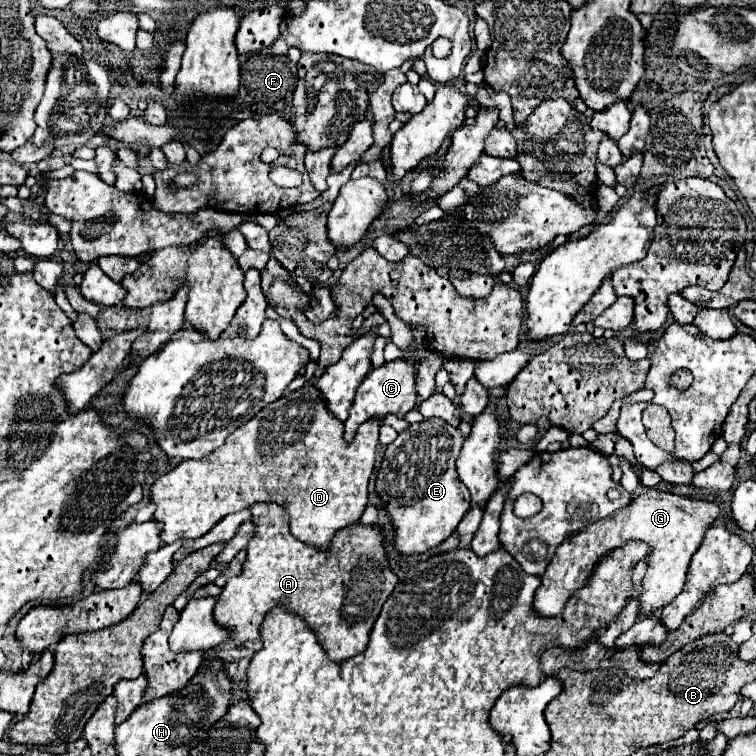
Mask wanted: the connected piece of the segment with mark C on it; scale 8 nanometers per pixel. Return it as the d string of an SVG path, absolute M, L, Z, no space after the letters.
M404 357L404 359L394 359L386 361L382 367L372 369L364 381L360 383L356 391L356 399L350 407L350 415L344 425L344 439L350 441L356 435L356 429L360 423L368 421L370 417L382 419L386 413L394 413L398 417L404 417L412 407L416 407L416 383L414 383L414 373L416 373L416 361L414 357Z

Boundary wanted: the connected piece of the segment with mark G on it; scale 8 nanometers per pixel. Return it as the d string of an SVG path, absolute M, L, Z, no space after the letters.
M650 487L638 491L638 495L634 495L630 505L626 505L624 509L588 525L580 533L574 533L562 541L562 545L554 553L554 561L542 575L542 585L534 597L534 609L538 609L538 613L544 617L560 615L568 597L586 583L602 553L624 545L628 539L640 539L650 545L650 563L642 581L640 613L648 615L652 611L658 611L660 607L668 605L668 601L672 601L684 587L692 553L700 549L706 529L720 515L720 505L722 503L718 501L664 493Z

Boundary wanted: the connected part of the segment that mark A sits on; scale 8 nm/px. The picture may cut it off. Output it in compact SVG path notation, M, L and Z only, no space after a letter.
M256 503L252 505L252 521L256 523L256 535L250 539L246 551L248 557L244 561L242 573L232 577L214 607L214 617L220 625L232 629L232 639L242 645L244 641L252 641L260 635L260 625L264 621L264 615L274 609L276 605L286 605L292 611L296 611L304 621L316 631L320 637L328 657L332 661L344 661L358 653L362 653L368 645L370 629L384 605L384 601L390 597L394 587L398 585L398 577L390 569L388 553L384 547L384 531L374 525L354 523L348 525L332 537L328 549L316 549L314 545L308 545L300 539L296 539L290 531L290 515L284 509L284 505L278 503Z

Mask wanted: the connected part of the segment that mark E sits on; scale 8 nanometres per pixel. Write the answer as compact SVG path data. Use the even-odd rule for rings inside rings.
M432 417L412 423L394 443L386 447L386 455L376 477L376 491L386 505L396 529L396 549L400 553L424 553L448 539L464 513L470 509L470 493L458 479L456 459L470 429L448 427L442 419Z

